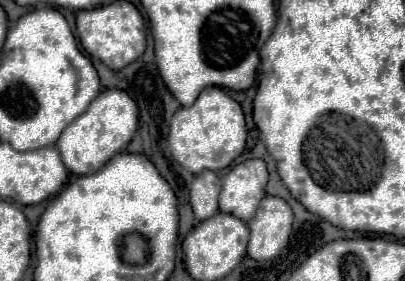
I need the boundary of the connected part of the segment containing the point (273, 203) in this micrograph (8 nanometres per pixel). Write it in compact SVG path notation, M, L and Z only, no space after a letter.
M265 196L261 200L257 214L247 222L251 230L247 256L253 260L275 258L289 242L293 224L293 212L283 198Z

